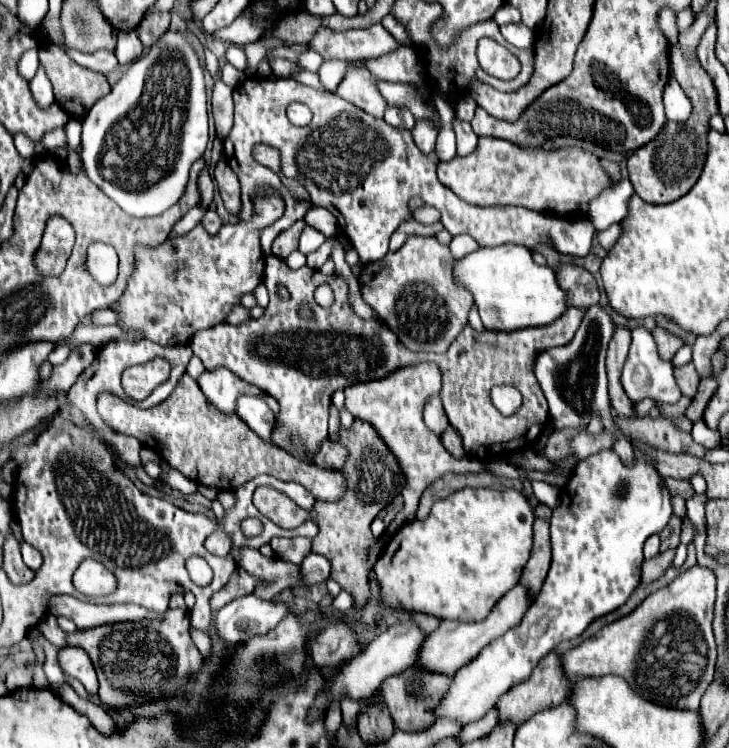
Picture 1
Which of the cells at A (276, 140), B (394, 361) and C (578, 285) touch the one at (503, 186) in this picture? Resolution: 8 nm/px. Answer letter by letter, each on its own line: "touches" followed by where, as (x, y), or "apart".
A: touches (499, 206)
B: apart
C: apart

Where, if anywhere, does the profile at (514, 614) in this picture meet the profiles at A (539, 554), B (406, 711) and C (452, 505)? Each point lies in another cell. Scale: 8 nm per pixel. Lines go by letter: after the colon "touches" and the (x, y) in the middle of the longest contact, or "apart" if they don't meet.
A: touches (527, 587)
B: touches (434, 671)
C: touches (484, 617)

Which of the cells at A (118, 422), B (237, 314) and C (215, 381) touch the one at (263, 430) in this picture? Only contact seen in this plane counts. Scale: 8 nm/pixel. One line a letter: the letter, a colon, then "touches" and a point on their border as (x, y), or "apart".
A: touches (251, 428)
B: apart
C: touches (244, 393)

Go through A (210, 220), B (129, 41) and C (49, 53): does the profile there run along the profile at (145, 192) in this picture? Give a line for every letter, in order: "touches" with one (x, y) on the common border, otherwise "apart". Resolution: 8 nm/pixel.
A: apart
B: touches (133, 61)
C: touches (96, 101)

